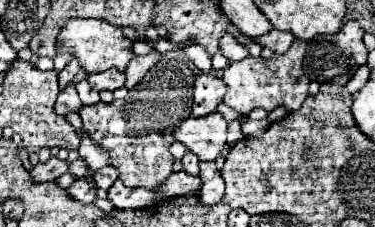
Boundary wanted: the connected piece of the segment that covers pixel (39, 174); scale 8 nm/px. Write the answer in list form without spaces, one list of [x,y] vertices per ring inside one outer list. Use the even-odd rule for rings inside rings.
[[[50,157],[46,163],[34,165],[34,169],[30,171],[30,177],[32,177],[36,183],[54,181],[54,179],[58,179],[60,175],[64,175],[64,173],[68,171],[68,167],[70,167],[68,161],[58,159],[58,157]]]

